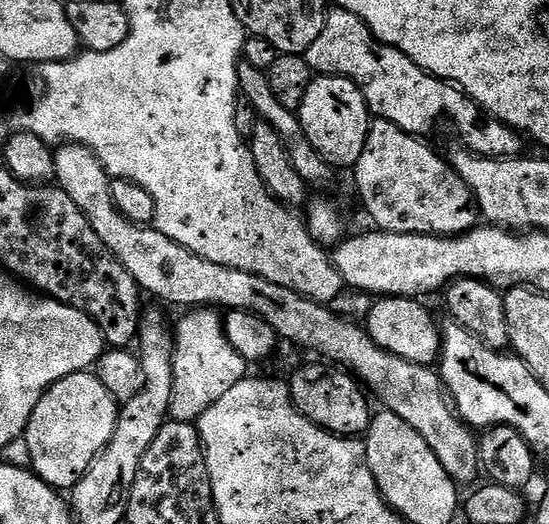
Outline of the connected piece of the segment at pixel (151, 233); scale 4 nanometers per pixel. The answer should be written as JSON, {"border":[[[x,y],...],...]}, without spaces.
{"border":[[[68,142],[60,145],[53,153],[55,162],[55,184],[61,188],[79,206],[79,210],[91,222],[91,230],[99,234],[99,242],[111,250],[111,254],[135,278],[138,288],[146,297],[154,296],[157,300],[162,300],[165,304],[182,304],[185,308],[217,308],[222,304],[222,309],[234,312],[254,312],[271,330],[277,332],[282,341],[290,340],[293,344],[298,344],[301,348],[310,348],[313,352],[318,352],[318,357],[332,362],[337,366],[344,366],[374,397],[378,396],[382,400],[384,407],[388,411],[399,414],[399,418],[406,420],[435,450],[435,458],[443,462],[443,470],[459,486],[465,484],[472,485],[479,476],[479,461],[477,458],[477,441],[474,429],[470,428],[460,416],[457,415],[452,403],[447,399],[445,386],[441,382],[441,377],[432,367],[424,364],[412,364],[387,350],[380,348],[369,336],[368,331],[360,323],[350,322],[341,316],[335,315],[328,306],[316,304],[314,300],[307,300],[300,296],[295,290],[287,290],[283,286],[275,286],[275,282],[267,282],[267,278],[259,278],[250,272],[235,270],[227,266],[219,266],[219,262],[207,262],[207,258],[197,256],[191,250],[179,246],[179,242],[171,242],[167,234],[158,232],[156,227],[144,224],[133,224],[113,204],[113,185],[111,177],[105,168],[102,167],[96,155],[89,148],[84,148],[82,144],[70,144]]]}

